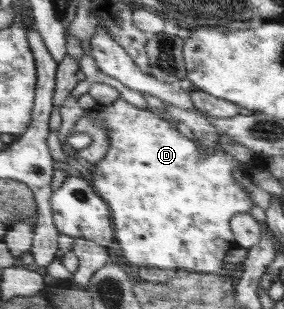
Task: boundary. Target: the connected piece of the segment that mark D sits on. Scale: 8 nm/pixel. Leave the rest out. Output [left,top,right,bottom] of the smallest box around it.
[90,99,254,273]

